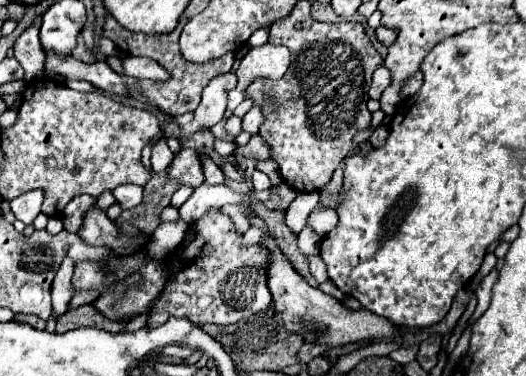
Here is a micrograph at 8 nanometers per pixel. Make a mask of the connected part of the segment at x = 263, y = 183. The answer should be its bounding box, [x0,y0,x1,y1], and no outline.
[252,170,272,192]

